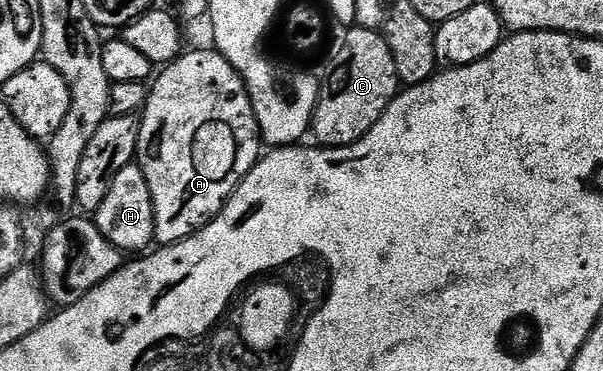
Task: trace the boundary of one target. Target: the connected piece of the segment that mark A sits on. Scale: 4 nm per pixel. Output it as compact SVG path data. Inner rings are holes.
M187 50L160 72L163 73L160 76L158 73L150 85L147 105L143 107L138 121L139 141L135 160L145 174L145 182L149 182L149 194L153 198L155 244L166 246L200 232L222 212L237 185L259 163L261 137L247 85L239 77L238 70L220 52Z

